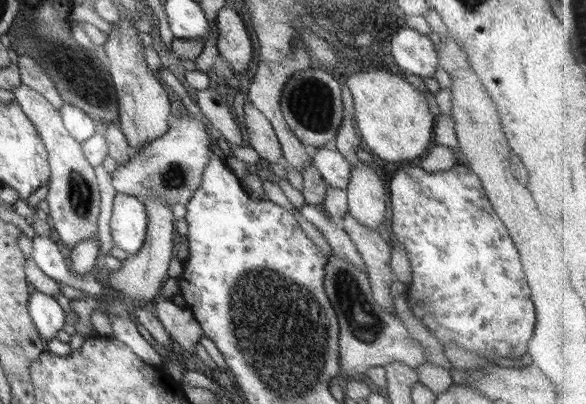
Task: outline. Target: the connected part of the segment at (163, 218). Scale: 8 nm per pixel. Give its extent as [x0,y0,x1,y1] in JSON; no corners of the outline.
[57,197,175,367]

